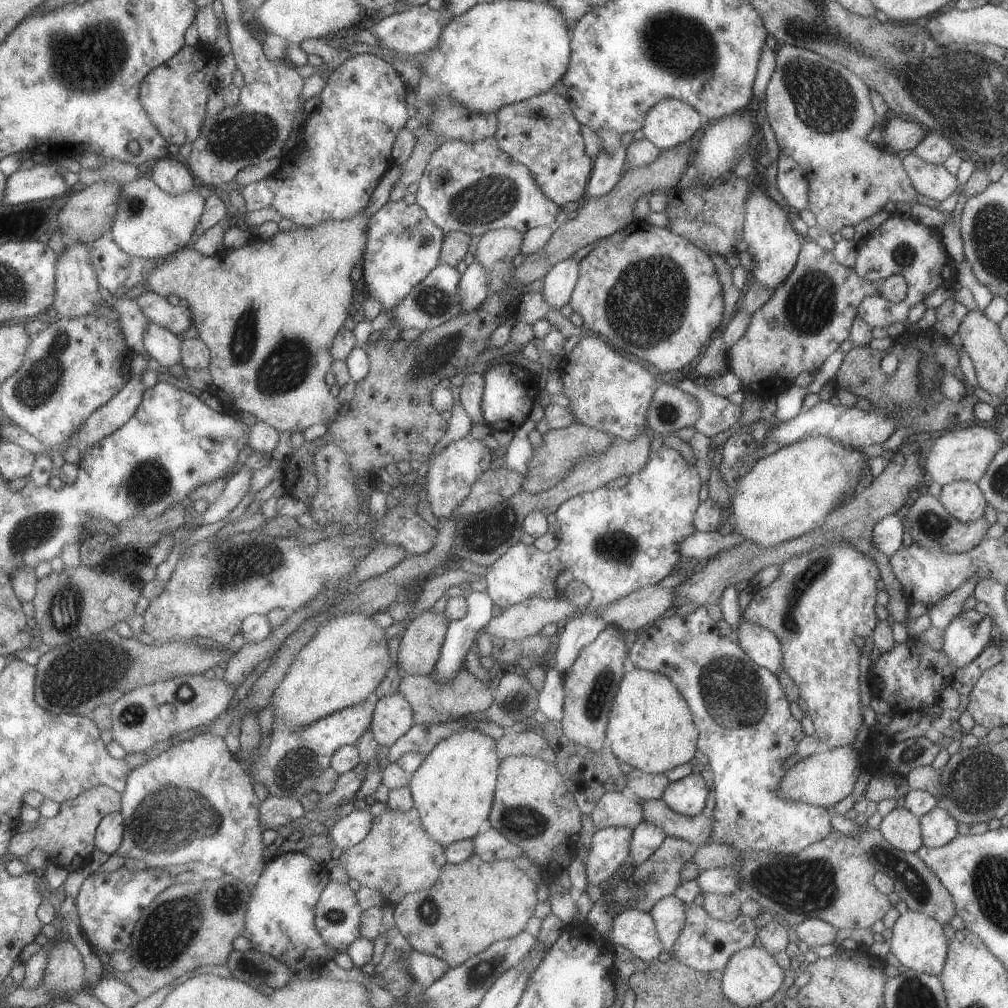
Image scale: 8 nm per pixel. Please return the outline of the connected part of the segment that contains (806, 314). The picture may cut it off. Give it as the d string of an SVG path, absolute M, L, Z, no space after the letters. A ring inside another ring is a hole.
M805 237L802 239L798 261L791 274L775 288L769 300L751 314L749 326L727 350L728 371L733 372L743 389L752 397L765 399L775 396L784 386L792 385L793 379L801 372L815 374L823 361L837 351L839 344L848 338L857 308L865 296L880 295L888 302L899 303L906 298L906 292L907 286L903 276L893 275L877 281L861 280L852 269L838 264L833 259L831 250L825 250Z

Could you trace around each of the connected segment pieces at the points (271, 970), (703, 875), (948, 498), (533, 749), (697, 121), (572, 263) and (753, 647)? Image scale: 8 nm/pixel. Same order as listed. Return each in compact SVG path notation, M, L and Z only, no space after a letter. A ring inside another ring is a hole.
M231 950L226 965L232 979L239 980L253 989L257 986L279 989L288 984L294 974L283 962L251 950Z
M731 867L701 870L695 878L701 894L739 895L739 876Z
M957 480L942 485L937 499L945 511L959 522L973 522L984 516L986 501L973 482Z
M531 728L520 734L505 731L496 741L496 752L499 761L512 755L528 755L539 758L542 762L555 763L554 750L549 748L543 737L533 733Z
M662 99L647 112L641 131L643 139L661 151L690 141L704 121L689 104L676 99Z
M566 259L555 266L543 276L543 290L541 296L543 300L553 306L555 310L559 310L567 304L569 296L576 287L579 276L579 261Z
M741 619L735 628L734 640L759 668L765 668L771 674L781 670L781 644L767 628Z

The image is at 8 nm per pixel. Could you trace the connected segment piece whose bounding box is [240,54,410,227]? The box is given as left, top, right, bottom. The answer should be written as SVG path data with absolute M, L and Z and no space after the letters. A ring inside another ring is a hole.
M355 54L346 58L325 80L325 86L318 96L320 98L320 104L314 108L313 112L308 114L308 117L302 125L297 149L294 152L296 162L294 164L283 164L283 166L279 168L279 178L276 177L275 180L269 177L255 183L247 184L247 186L241 188L240 194L243 197L243 201L245 201L245 210L247 213L262 210L263 208L273 208L273 210L277 210L277 212L281 214L282 218L290 220L293 226L301 227L315 226L315 224L319 224L319 222L323 222L323 220L329 220L329 218L333 218L333 220L351 218L351 216L355 216L357 212L361 212L363 208L368 206L370 197L372 196L373 190L377 187L379 180L381 180L383 174L391 167L391 164L397 161L397 158L391 155L392 149L397 145L395 143L397 131L406 127L406 123L410 119L406 112L405 103L405 91L408 88L399 77L399 74L397 74L386 61L377 56Z

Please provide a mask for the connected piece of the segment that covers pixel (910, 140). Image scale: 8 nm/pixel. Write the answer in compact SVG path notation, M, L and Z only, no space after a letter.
M893 116L882 131L883 142L888 150L902 155L912 152L913 148L927 136L928 131L915 122L903 120L901 117Z

